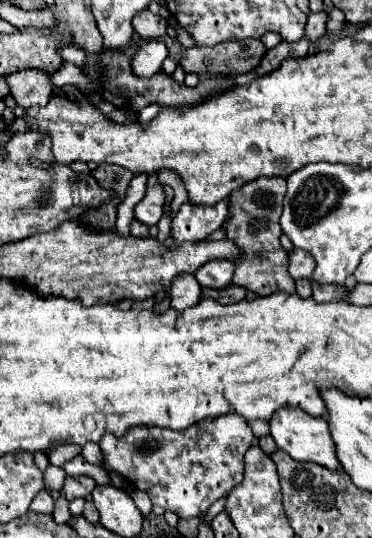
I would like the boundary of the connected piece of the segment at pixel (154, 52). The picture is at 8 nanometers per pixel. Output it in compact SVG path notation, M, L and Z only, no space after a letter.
M158 40L146 42L138 48L136 56L132 58L132 72L136 76L150 78L154 72L160 72L160 66L166 56L168 56L168 50L162 42L158 42Z

